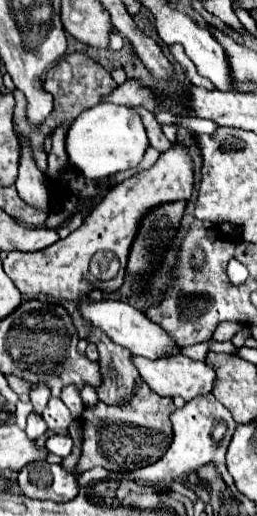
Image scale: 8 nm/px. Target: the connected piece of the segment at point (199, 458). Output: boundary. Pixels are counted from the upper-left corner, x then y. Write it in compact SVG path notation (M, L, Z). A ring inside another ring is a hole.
M211 393L197 395L197 399L187 401L187 405L183 409L177 409L171 415L171 423L173 423L173 440L167 453L157 462L127 473L127 477L131 477L133 481L137 481L137 479L147 481L151 487L159 485L161 489L163 487L169 489L167 485L171 485L173 481L187 479L191 473L197 471L203 465L215 463L219 467L219 473L223 473L223 479L233 483L233 477L229 475L229 471L225 467L225 453L227 453L227 445L231 441L231 435L233 435L237 423L233 421L233 417L231 417L231 413L227 411L225 405L221 405ZM217 423L225 423L227 425L227 431L225 431L225 437L223 437L221 443L215 443L213 437L211 437L213 435L213 427Z

